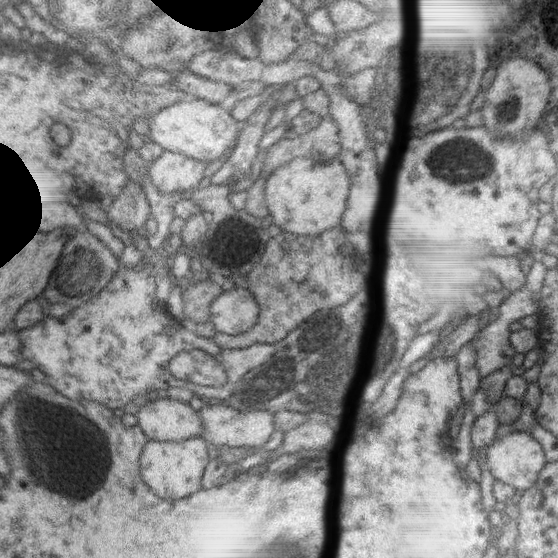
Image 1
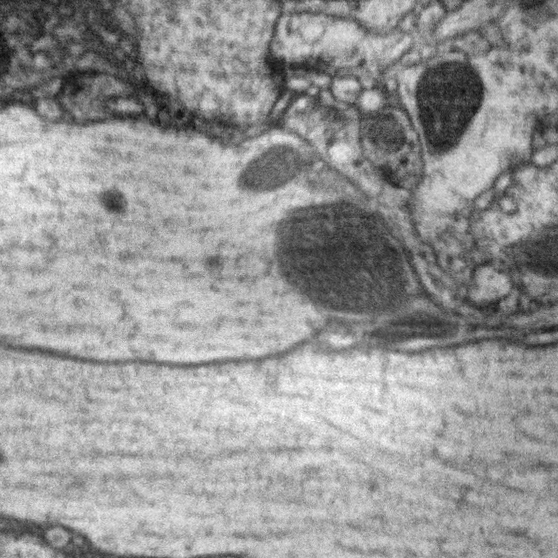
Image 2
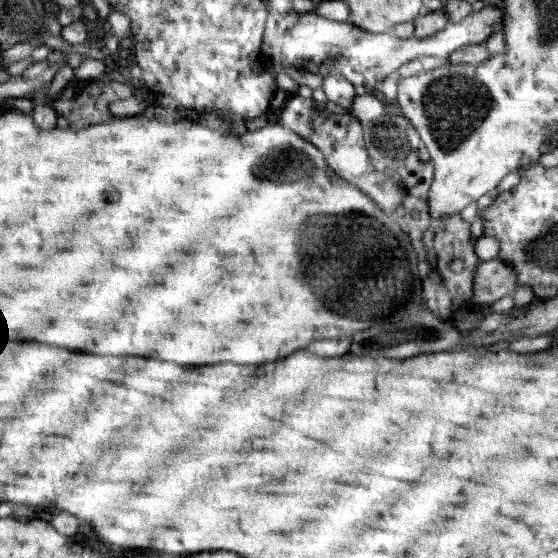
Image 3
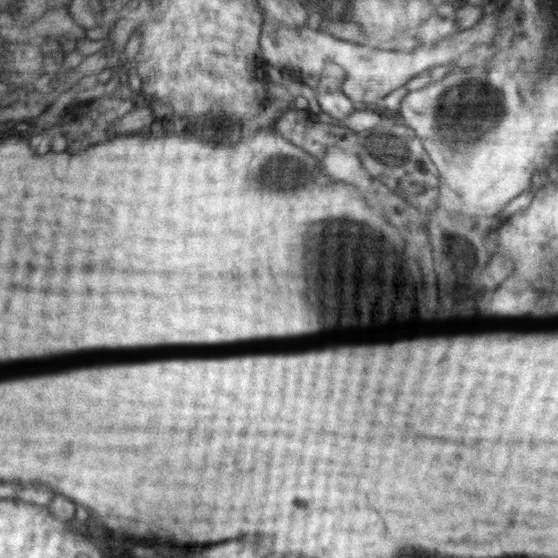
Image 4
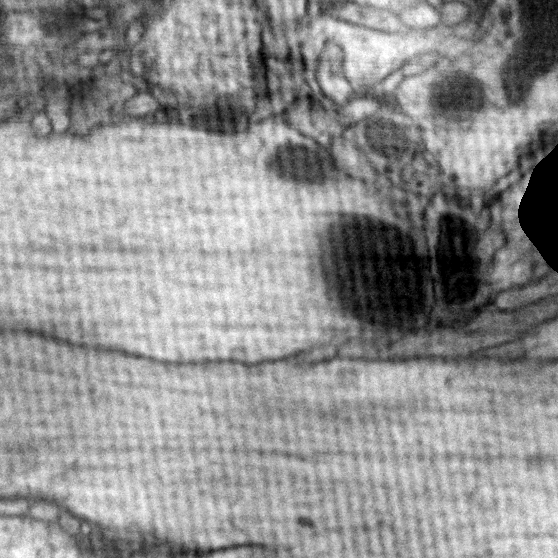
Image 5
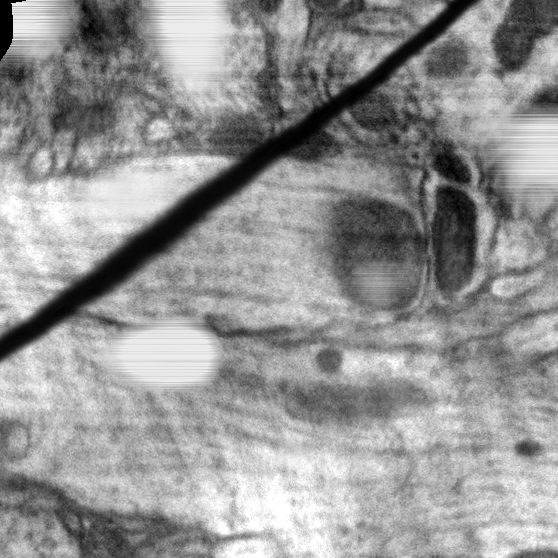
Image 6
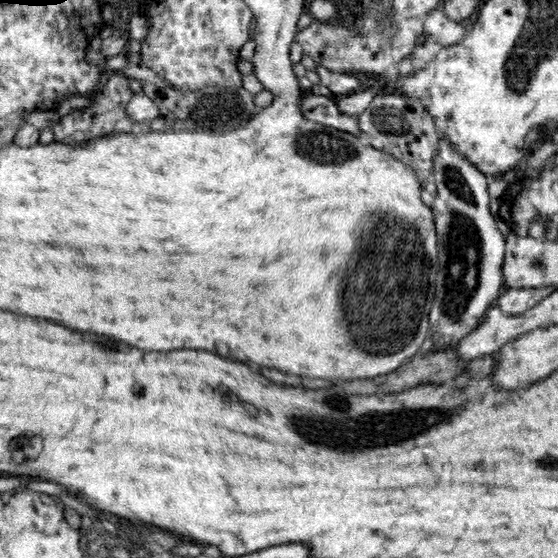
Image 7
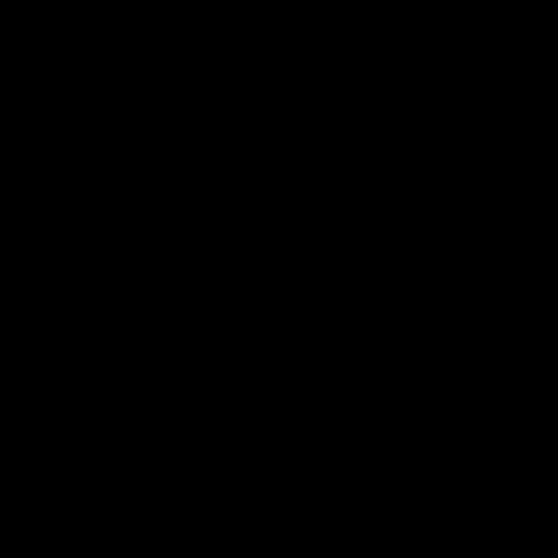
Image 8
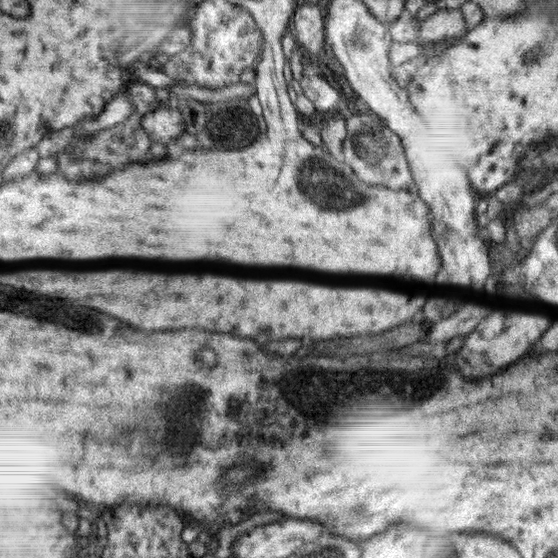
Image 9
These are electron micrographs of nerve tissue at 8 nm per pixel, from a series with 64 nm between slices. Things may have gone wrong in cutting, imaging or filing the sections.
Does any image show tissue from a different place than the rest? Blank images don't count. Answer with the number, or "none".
1

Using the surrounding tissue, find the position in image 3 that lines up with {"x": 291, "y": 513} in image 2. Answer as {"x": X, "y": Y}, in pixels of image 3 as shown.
{"x": 283, "y": 512}

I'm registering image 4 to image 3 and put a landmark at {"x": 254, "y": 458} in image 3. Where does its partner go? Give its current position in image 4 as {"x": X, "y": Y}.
{"x": 258, "y": 441}

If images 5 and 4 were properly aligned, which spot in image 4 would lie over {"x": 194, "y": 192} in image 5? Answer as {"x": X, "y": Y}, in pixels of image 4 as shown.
{"x": 190, "y": 214}

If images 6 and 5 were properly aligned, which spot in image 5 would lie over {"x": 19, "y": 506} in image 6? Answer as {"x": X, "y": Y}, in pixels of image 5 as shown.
{"x": 23, "y": 513}

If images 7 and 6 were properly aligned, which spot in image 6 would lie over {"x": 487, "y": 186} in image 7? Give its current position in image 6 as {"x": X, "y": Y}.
{"x": 479, "y": 159}

